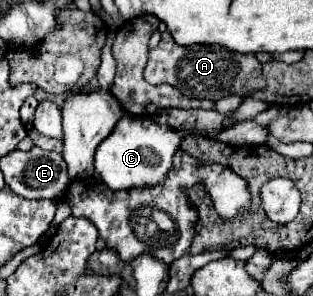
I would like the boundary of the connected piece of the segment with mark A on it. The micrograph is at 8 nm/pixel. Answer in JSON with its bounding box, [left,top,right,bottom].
[144,33,262,99]

